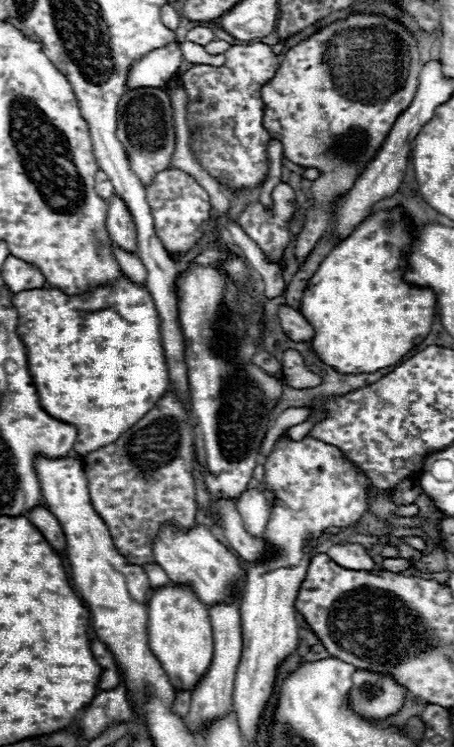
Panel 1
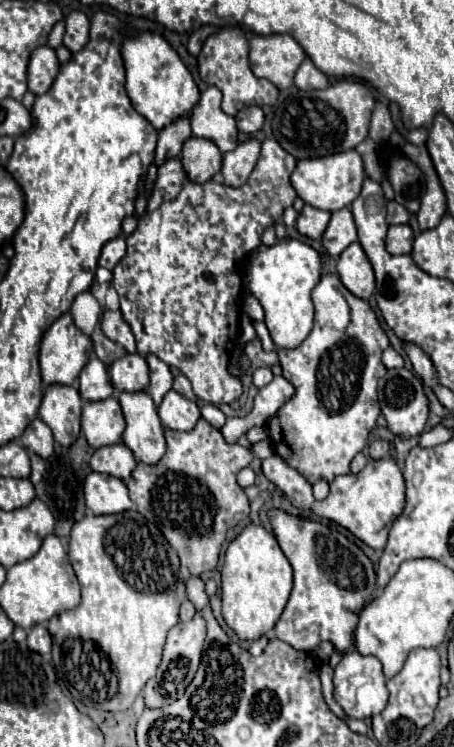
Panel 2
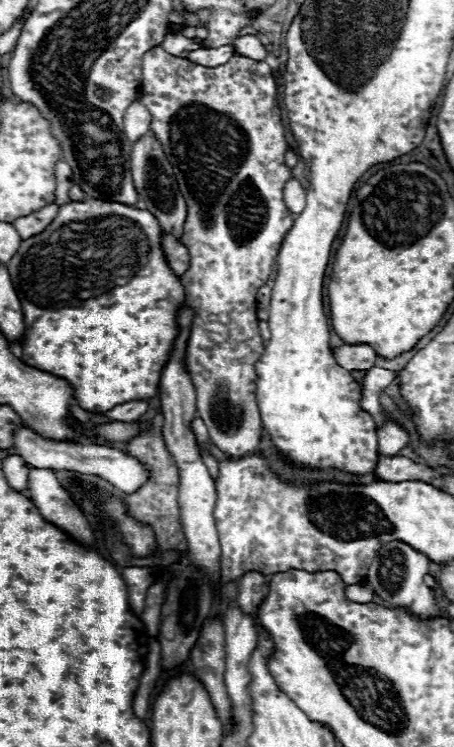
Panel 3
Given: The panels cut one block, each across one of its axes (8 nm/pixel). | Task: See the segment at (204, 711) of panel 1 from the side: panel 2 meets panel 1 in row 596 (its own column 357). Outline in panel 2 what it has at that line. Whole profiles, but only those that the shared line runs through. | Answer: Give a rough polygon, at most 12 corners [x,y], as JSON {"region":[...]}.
{"region":[[350,208],[332,212],[322,244],[332,258],[356,242]]}

